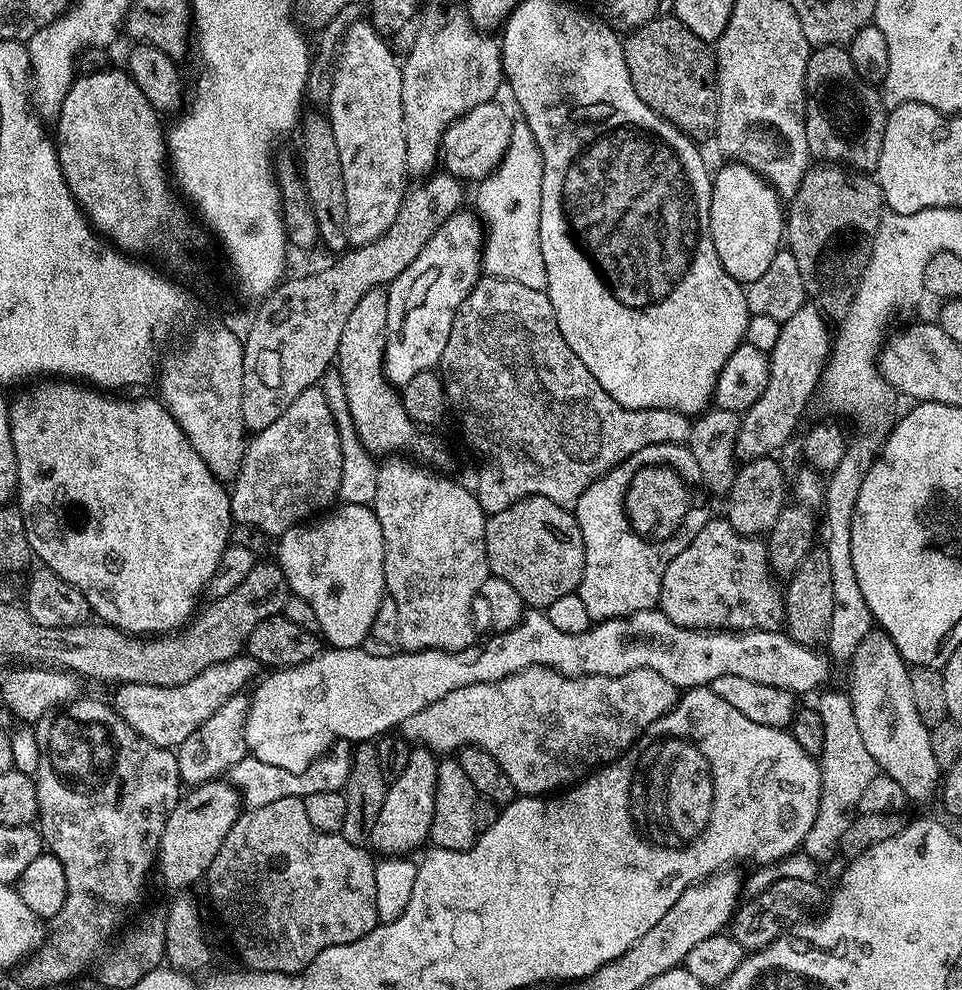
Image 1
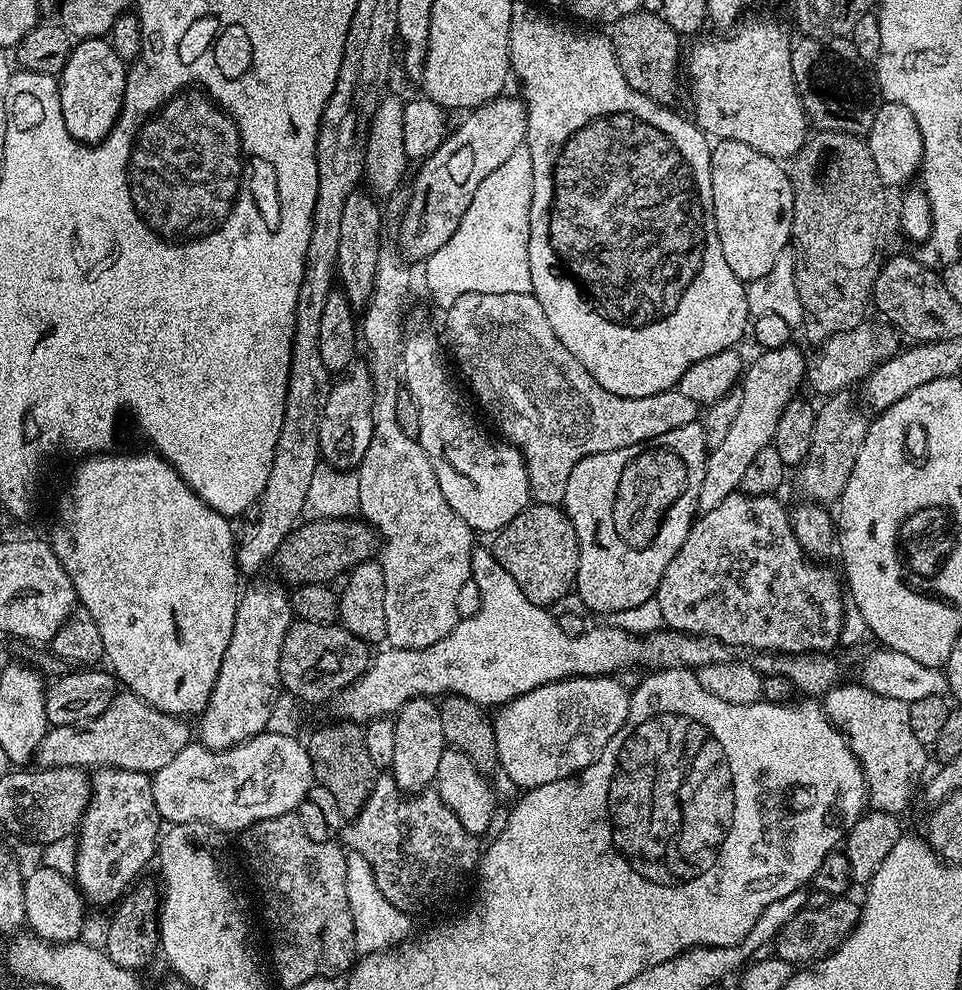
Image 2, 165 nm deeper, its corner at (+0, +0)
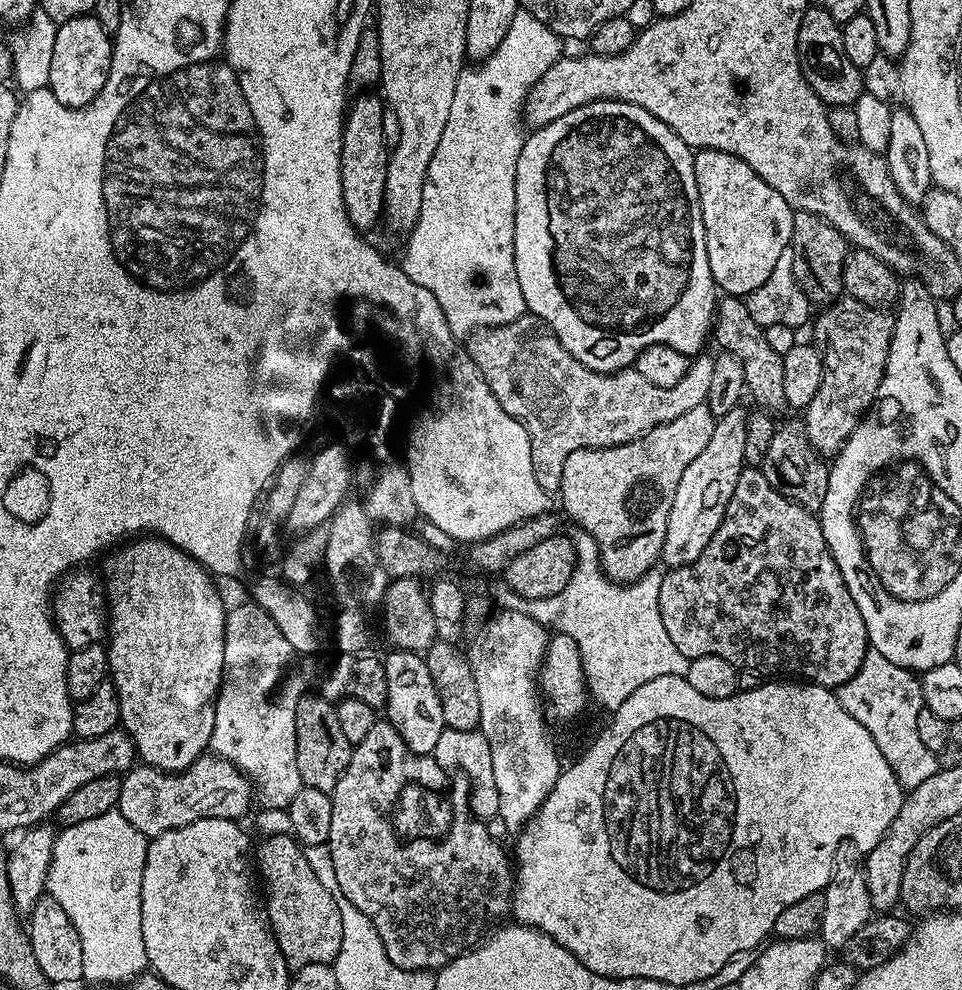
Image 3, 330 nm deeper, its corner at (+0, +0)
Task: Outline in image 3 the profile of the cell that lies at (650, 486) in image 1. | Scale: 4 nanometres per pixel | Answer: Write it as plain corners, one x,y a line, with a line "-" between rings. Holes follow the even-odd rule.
702,403
694,406
694,410
686,410
682,418
674,418
674,422
666,422
636,440
609,448
574,450
574,454
566,458
558,499
564,503
569,518
576,523
575,527
589,532
594,542
598,542
600,564
612,580
637,580
657,567
662,542
666,542
666,521
670,518
670,506
674,506
674,490
678,490
682,470
686,470
686,466
706,450
706,442
710,442
710,434
714,434
717,419
707,403

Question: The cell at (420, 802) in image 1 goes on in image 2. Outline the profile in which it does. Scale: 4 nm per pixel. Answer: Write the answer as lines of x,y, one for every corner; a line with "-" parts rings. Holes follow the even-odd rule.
419,696
402,705
394,713
396,725
394,726
394,762
390,769
393,782
400,787
401,793
415,794
423,792
435,781
438,774
438,761
442,758
446,747
442,734
442,714
439,703
435,699

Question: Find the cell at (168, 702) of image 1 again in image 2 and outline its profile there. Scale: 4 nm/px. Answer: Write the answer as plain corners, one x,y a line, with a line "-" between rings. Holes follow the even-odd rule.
120,690
110,702
110,706
106,706
106,710
102,710
102,714
98,714
98,718
83,720
81,724
49,727
48,733
40,738
34,760
35,763
38,762
37,765
40,768
92,770
99,766
155,774
158,770
162,770
162,766
166,766
166,762
170,762
170,758
175,758
190,742
188,724
187,719
160,712
142,698
135,696
133,692

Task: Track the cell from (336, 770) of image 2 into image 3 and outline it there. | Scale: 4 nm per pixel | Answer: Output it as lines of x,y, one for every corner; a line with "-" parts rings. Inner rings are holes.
319,694
301,696
296,707
296,765
303,787
331,794
350,762
353,747
342,734
333,701

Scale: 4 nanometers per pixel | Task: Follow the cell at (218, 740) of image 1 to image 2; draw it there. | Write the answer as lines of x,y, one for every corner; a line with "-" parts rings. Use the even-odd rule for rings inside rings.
264,584
261,588
252,588
243,593
240,598
240,604
236,608
236,621
232,627
230,634
230,642
226,646
226,654
222,658
222,666
218,670
218,678
212,687
212,693
208,699
208,704
203,712
199,713
198,721
200,720
200,736
198,736
199,743
206,748
211,748
214,752
220,752
223,748
235,748
238,744
245,744
252,736
256,736
259,732
265,731
268,727
268,719
272,713
272,706
276,703
278,689
281,687
280,683
280,651
282,650
282,642
286,638
286,630
294,623
294,615
292,613
291,602
289,600
289,593
283,587
271,588
270,585

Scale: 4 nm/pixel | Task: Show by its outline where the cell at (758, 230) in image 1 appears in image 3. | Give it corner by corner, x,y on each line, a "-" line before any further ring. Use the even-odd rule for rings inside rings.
709,148
697,151
695,158
710,274
721,293
746,298
770,278
782,250
790,247
794,209
742,158

